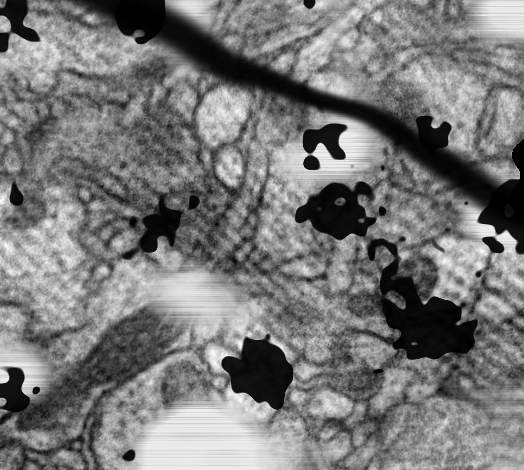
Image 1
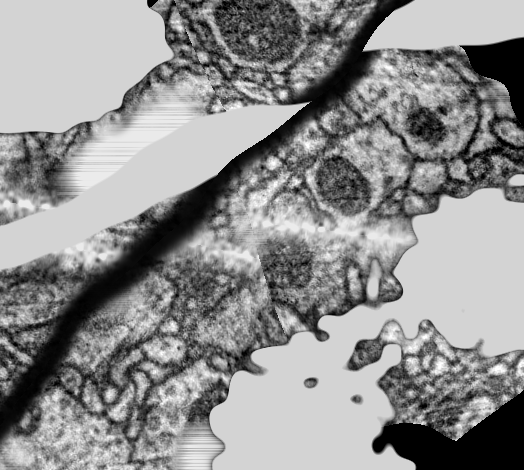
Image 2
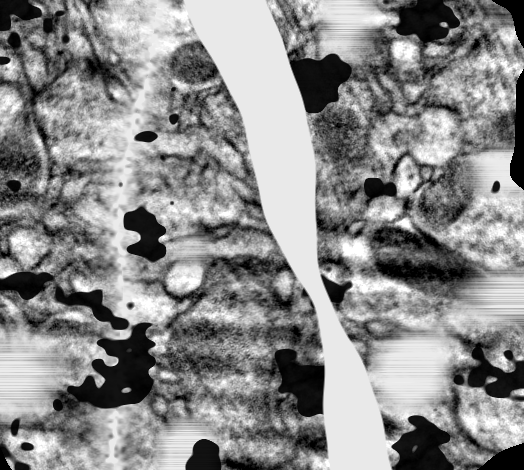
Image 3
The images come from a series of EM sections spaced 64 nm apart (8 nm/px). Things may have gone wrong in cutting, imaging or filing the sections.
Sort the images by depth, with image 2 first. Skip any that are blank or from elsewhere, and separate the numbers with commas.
2, 3, 1

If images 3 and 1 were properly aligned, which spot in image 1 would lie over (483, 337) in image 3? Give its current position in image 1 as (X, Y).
(45, 355)

